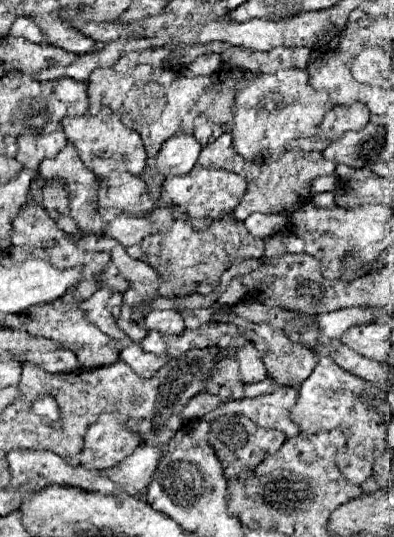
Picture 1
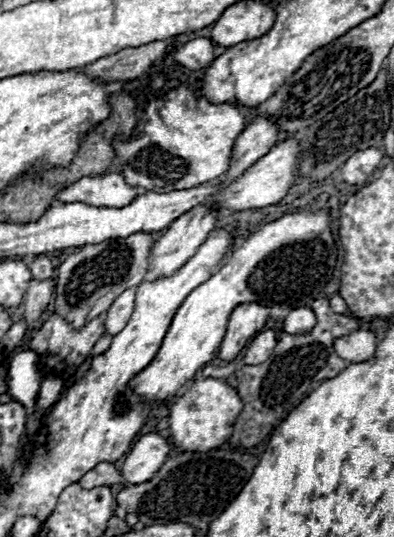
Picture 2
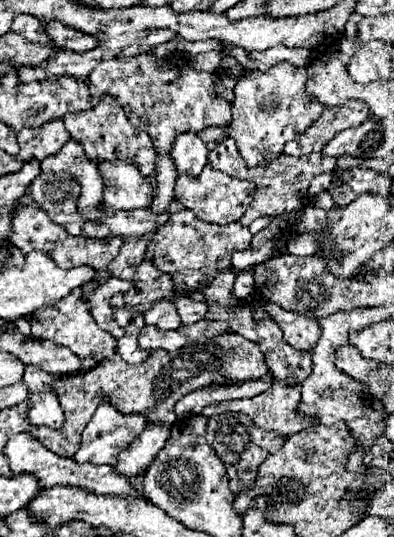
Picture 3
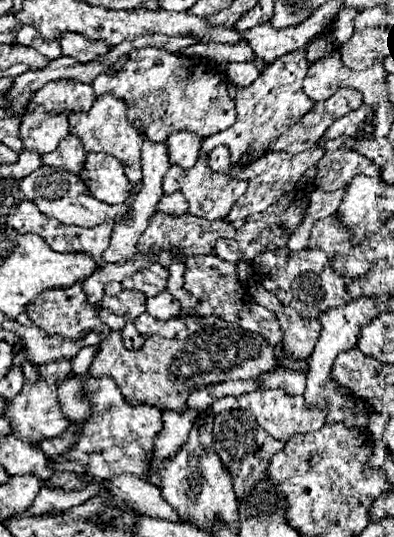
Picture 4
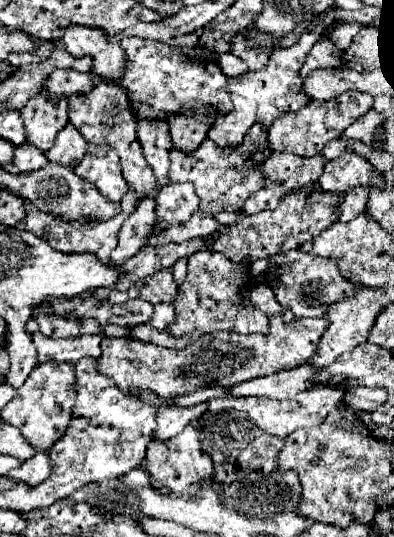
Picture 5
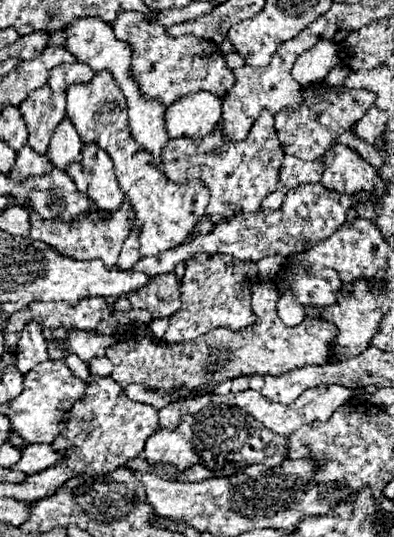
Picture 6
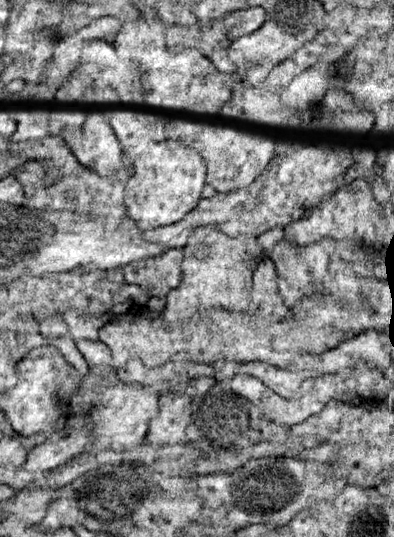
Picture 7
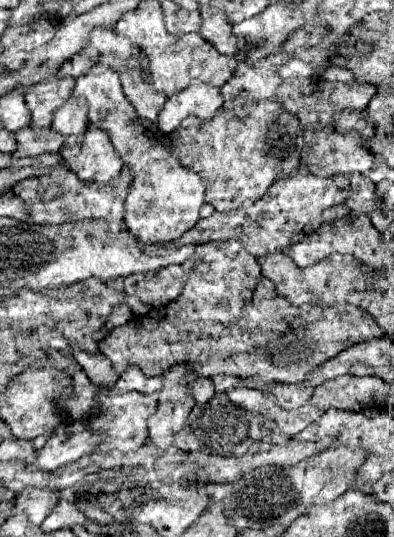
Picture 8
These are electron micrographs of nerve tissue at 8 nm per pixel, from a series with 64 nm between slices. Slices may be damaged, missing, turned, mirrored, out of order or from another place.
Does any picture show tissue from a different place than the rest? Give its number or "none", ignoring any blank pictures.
2

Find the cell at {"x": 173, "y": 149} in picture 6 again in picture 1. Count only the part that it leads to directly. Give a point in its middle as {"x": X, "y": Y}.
{"x": 204, "y": 195}

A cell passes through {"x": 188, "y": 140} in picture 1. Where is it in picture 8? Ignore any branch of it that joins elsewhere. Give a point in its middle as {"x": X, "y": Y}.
{"x": 203, "y": 102}

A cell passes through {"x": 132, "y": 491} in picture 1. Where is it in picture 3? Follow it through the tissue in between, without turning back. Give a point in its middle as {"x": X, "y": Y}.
{"x": 136, "y": 461}

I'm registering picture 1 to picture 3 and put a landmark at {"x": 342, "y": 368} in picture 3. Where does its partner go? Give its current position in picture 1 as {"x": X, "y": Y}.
{"x": 343, "y": 366}

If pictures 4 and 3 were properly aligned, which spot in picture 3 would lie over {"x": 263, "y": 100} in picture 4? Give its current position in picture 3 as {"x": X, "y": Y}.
{"x": 258, "y": 97}

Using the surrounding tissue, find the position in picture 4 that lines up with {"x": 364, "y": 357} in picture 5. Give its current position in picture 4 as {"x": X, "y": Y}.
{"x": 359, "y": 363}

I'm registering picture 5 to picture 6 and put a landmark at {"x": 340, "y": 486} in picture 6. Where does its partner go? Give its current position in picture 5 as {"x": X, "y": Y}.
{"x": 328, "y": 497}

